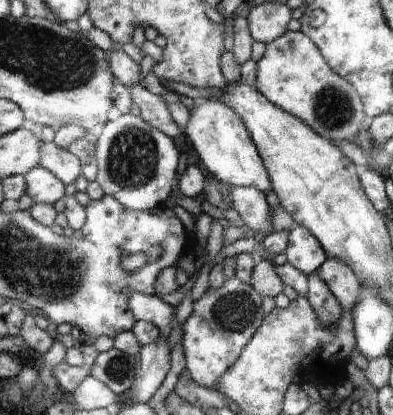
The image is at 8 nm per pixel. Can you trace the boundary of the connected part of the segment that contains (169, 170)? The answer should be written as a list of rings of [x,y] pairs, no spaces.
[[[128,113],[115,121],[108,121],[97,137],[94,155],[97,161],[95,180],[103,193],[117,198],[128,209],[150,211],[164,203],[172,193],[180,153],[168,135],[140,116]]]

